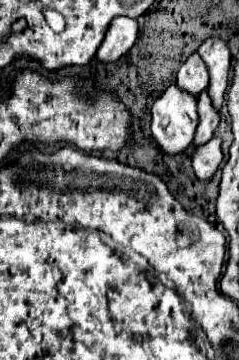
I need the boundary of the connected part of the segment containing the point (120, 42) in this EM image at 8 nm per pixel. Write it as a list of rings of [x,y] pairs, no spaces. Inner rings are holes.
[[[117,17],[113,19],[113,23],[107,29],[107,35],[97,51],[97,59],[101,59],[103,63],[109,61],[117,61],[121,55],[125,55],[135,39],[137,39],[137,21],[129,19],[129,17]]]

